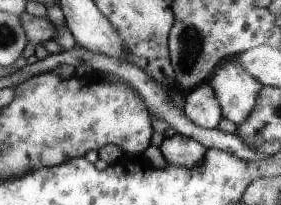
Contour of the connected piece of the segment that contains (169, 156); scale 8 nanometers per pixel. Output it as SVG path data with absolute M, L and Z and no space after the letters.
M180 133L163 138L157 149L168 165L184 168L192 168L203 163L207 152L204 145Z

